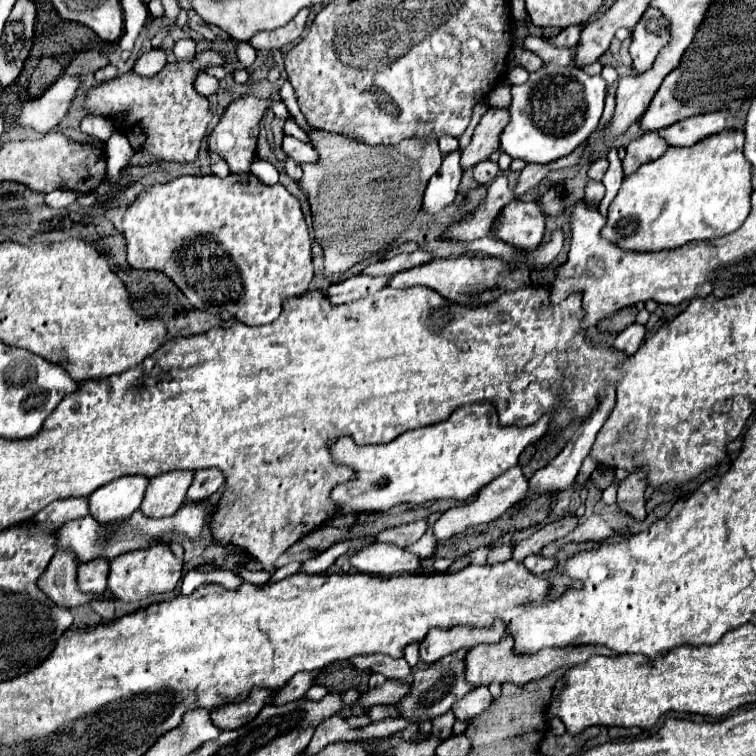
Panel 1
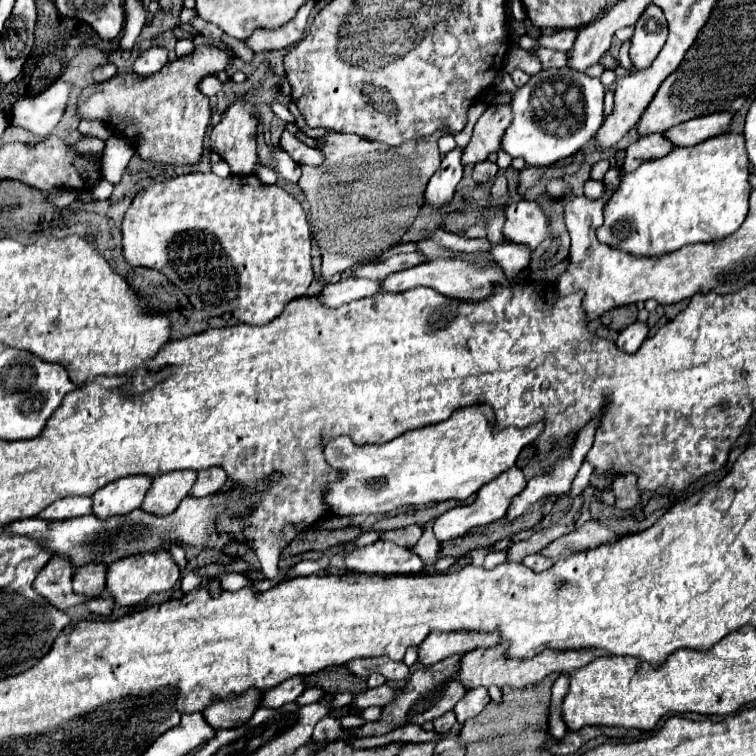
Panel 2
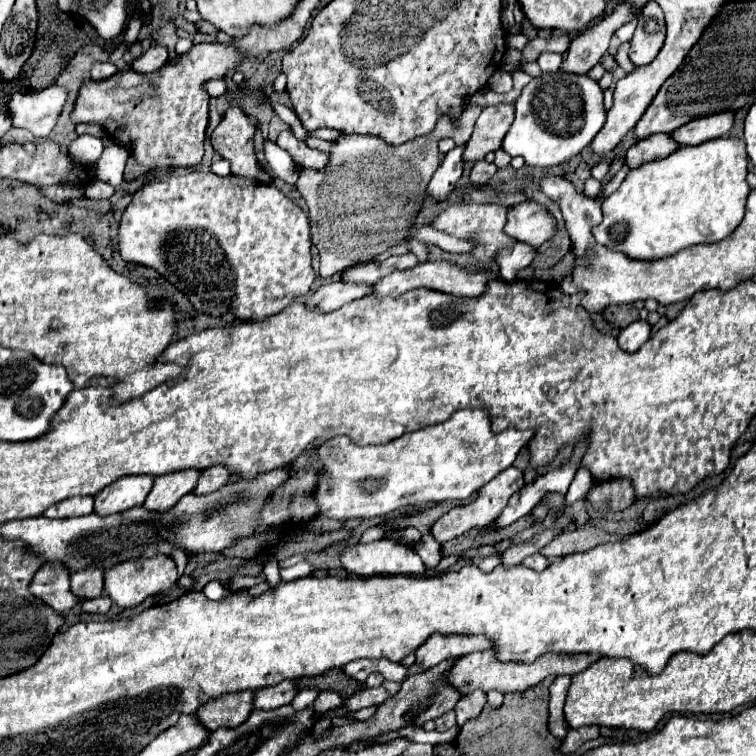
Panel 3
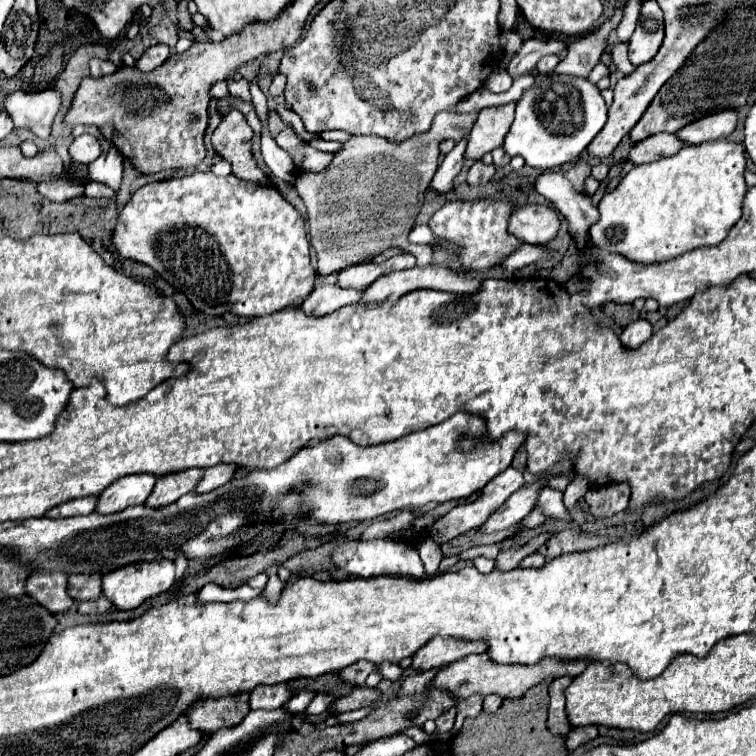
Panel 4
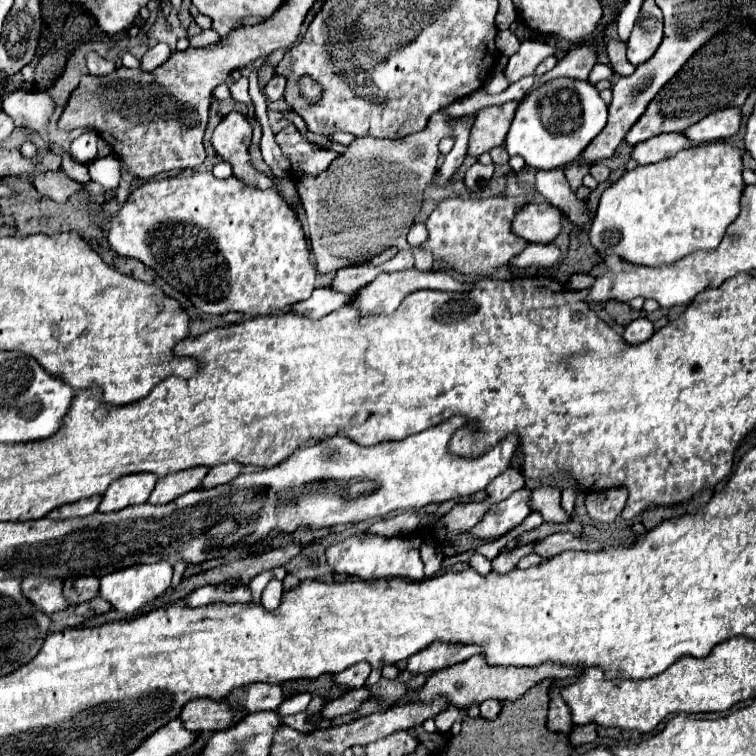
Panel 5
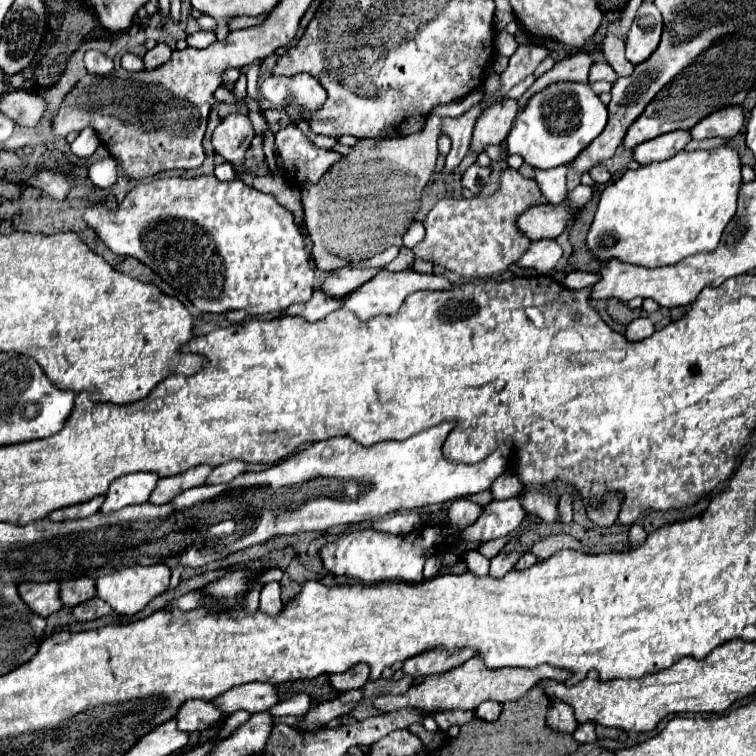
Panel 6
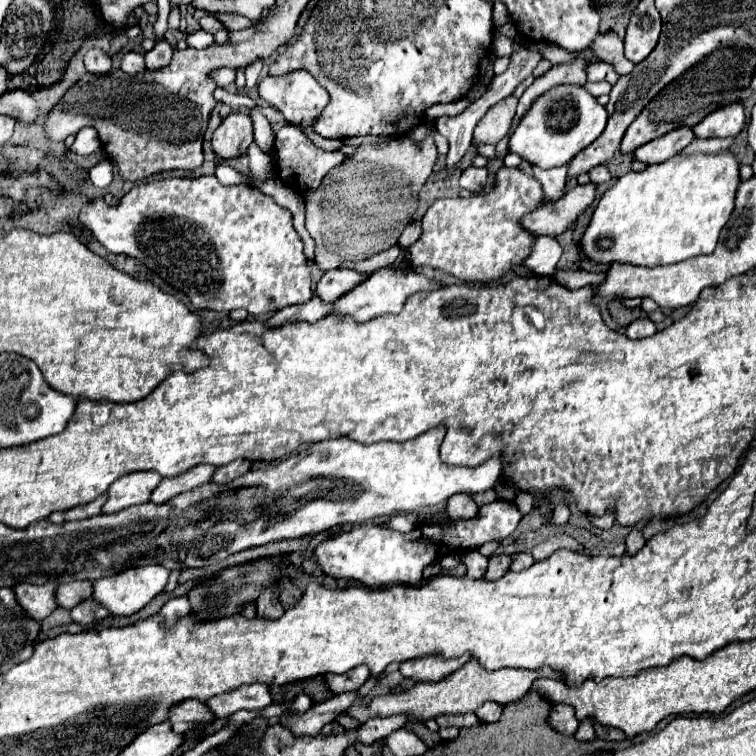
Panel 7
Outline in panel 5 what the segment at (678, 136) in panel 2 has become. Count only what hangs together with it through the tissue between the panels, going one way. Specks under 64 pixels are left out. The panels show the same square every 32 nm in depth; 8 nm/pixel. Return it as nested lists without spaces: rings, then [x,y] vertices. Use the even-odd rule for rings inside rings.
[[[724,108],[724,112],[714,112],[712,116],[700,120],[700,124],[692,124],[692,128],[686,128],[684,134],[692,144],[702,144],[720,138],[722,140],[730,138],[738,128],[740,128],[740,110]]]

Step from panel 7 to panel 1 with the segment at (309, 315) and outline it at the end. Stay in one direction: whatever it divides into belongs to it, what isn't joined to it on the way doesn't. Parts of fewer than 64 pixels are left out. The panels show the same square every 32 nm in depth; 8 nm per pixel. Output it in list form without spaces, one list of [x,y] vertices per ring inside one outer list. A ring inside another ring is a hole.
[[[356,274],[356,276],[346,278],[340,284],[332,284],[326,290],[326,294],[332,304],[344,304],[344,302],[352,302],[352,300],[358,300],[358,298],[364,298],[368,294],[382,290],[390,278],[392,276],[376,276],[374,278],[368,274]]]

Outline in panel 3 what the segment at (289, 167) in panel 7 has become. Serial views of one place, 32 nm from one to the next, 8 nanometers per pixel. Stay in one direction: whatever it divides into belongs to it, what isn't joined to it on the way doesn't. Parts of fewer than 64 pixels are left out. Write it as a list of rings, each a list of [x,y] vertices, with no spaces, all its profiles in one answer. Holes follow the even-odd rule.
[[[284,130],[278,136],[278,146],[284,148],[300,168],[316,168],[318,170],[318,168],[324,168],[324,164],[328,162],[328,154],[308,148],[302,140],[298,140],[292,134],[292,130]]]

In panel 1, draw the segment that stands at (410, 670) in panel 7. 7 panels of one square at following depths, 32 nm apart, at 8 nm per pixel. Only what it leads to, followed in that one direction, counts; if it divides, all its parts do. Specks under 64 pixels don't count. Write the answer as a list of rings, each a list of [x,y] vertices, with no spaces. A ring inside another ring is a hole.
[[[496,620],[492,628],[432,628],[420,644],[420,658],[434,664],[440,658],[460,650],[474,648],[476,644],[494,644],[504,638],[504,624]]]

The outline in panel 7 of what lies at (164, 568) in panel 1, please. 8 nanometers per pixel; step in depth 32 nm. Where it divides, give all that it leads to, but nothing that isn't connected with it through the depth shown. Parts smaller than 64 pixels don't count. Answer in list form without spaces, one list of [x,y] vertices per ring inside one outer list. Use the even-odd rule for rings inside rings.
[[[136,566],[128,568],[124,572],[104,576],[100,580],[94,580],[94,600],[104,604],[114,616],[130,616],[138,610],[142,610],[154,596],[158,596],[164,586],[168,584],[170,570],[164,566]]]

